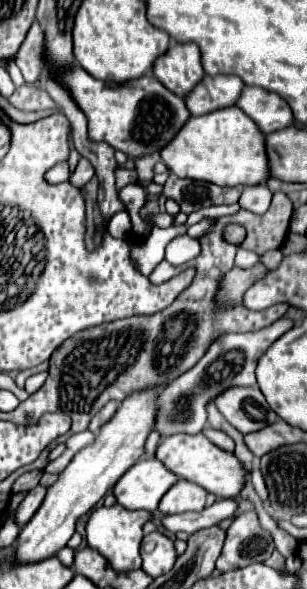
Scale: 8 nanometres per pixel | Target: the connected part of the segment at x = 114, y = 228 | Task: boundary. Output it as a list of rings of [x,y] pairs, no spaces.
[[[125,210],[121,212],[115,212],[109,220],[109,226],[107,226],[107,232],[113,236],[113,238],[129,238],[131,236],[131,222],[129,222],[129,216]]]

